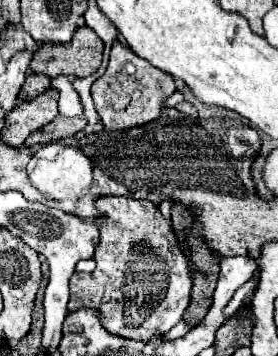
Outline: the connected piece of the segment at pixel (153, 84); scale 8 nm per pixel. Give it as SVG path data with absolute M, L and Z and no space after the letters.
M115 43L111 49L111 59L107 71L93 83L91 95L95 101L95 109L107 131L121 131L129 127L139 127L141 123L149 123L159 119L165 107L165 99L175 93L173 77L161 73L151 63L145 63L127 45Z

